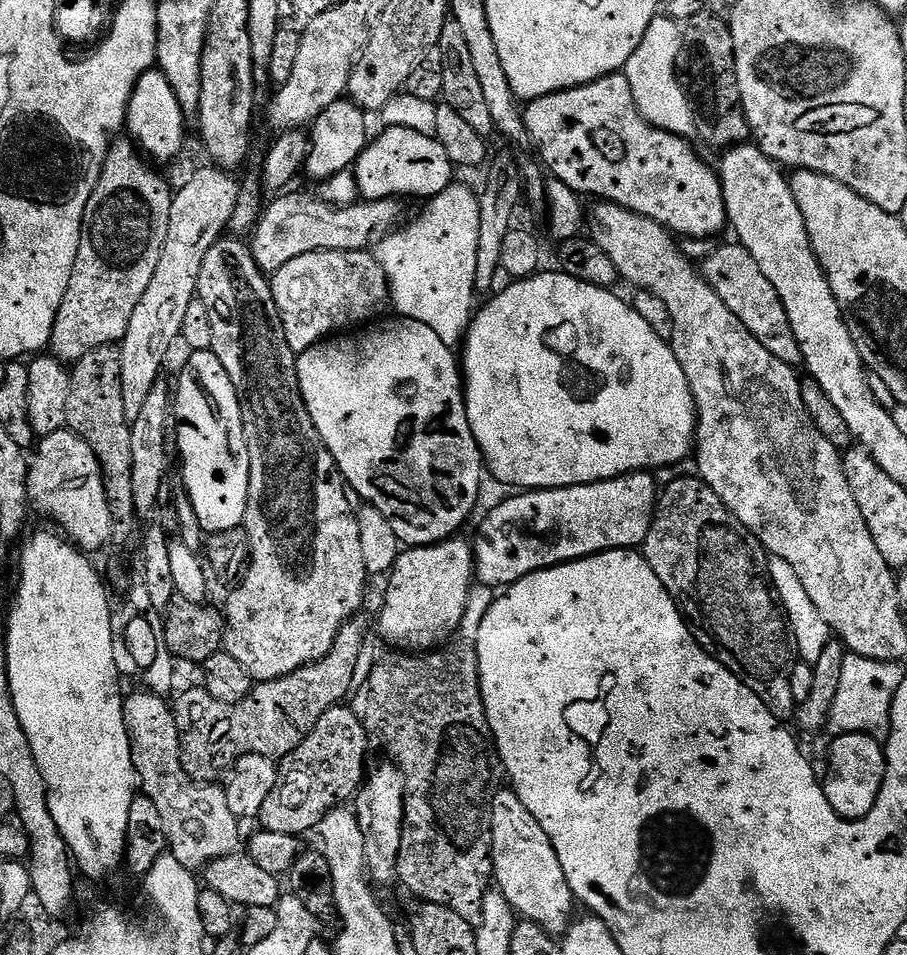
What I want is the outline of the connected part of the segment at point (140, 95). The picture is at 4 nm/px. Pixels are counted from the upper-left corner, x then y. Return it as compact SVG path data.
M156 68L144 72L132 91L126 121L127 131L140 150L155 163L170 161L184 146L186 123L184 110L165 76Z

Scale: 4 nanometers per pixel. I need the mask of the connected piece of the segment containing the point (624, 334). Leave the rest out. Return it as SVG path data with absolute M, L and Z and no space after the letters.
M541 270L524 280L513 279L506 290L495 293L491 297L493 300L481 312L479 309L473 315L462 341L464 401L466 414L470 418L470 430L474 430L474 438L478 442L480 453L484 455L484 463L491 479L493 476L494 479L509 484L512 490L569 488L618 478L625 476L627 472L668 468L693 455L696 442L696 403L692 397L690 382L686 382L686 374L682 374L682 366L678 366L678 358L672 345L669 341L658 338L654 330L650 330L648 323L632 309L627 299L619 300L614 293L615 291L606 288L578 282L578 278L570 278L559 270Z

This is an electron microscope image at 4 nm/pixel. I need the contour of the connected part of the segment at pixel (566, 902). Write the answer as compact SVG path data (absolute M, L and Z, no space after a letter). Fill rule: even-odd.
M501 790L494 794L492 803L492 875L495 887L510 902L523 919L542 926L550 935L563 937L569 924L574 919L572 904L574 897L570 890L570 882L566 882L566 874L562 874L562 862L558 862L558 854L554 854L554 846L550 846L550 838L546 838L546 830L538 826L538 818L522 806L518 794L511 790Z

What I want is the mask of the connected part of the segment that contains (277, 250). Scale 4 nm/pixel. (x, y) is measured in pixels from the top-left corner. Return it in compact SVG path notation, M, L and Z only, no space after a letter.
M285 191L272 205L263 209L259 223L250 234L254 262L265 272L274 274L294 258L315 252L362 252L380 243L401 223L399 199L364 200L337 206L315 195Z

